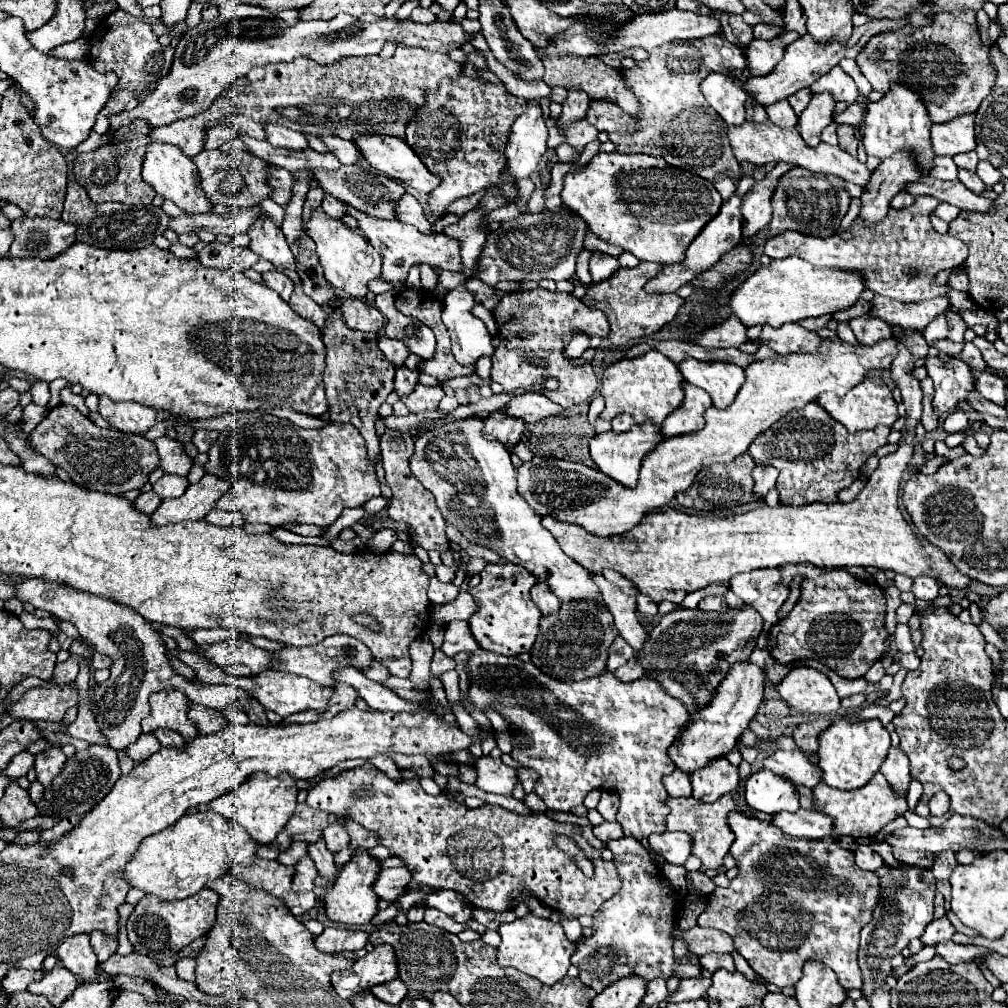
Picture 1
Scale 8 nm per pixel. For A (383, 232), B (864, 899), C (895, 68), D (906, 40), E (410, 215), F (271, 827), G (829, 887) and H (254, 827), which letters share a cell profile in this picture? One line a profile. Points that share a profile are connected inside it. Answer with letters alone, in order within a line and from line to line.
A
B G
C D
E
F H

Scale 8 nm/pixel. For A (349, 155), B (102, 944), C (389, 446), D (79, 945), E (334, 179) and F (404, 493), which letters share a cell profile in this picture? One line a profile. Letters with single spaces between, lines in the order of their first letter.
A
B
C F
D
E

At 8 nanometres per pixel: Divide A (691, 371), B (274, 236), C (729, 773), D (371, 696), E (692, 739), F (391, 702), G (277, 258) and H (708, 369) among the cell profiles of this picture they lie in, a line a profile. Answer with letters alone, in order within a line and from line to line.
A H
B G
C
D F
E

